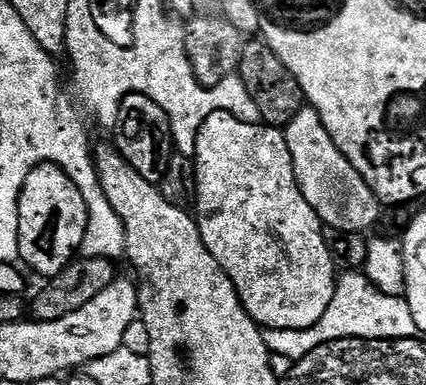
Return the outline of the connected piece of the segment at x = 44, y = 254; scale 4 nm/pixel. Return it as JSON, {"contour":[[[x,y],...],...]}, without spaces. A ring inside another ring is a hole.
{"contour":[[[42,163],[28,173],[19,199],[19,260],[26,262],[38,275],[58,275],[79,254],[85,225],[90,221],[86,202],[55,163]]]}

